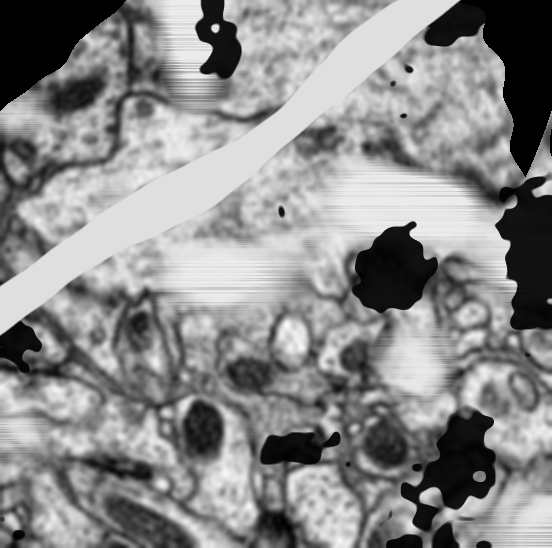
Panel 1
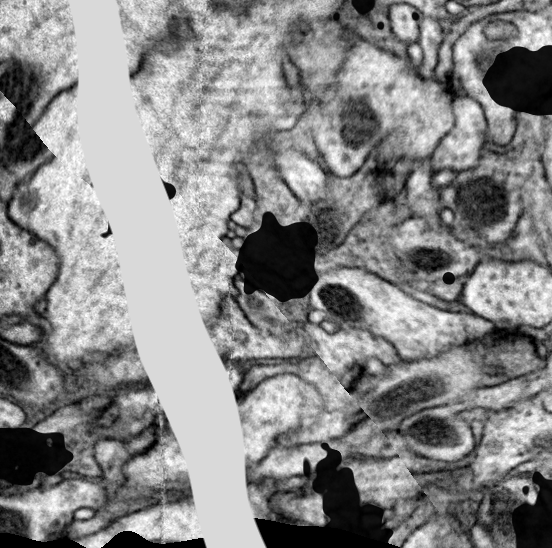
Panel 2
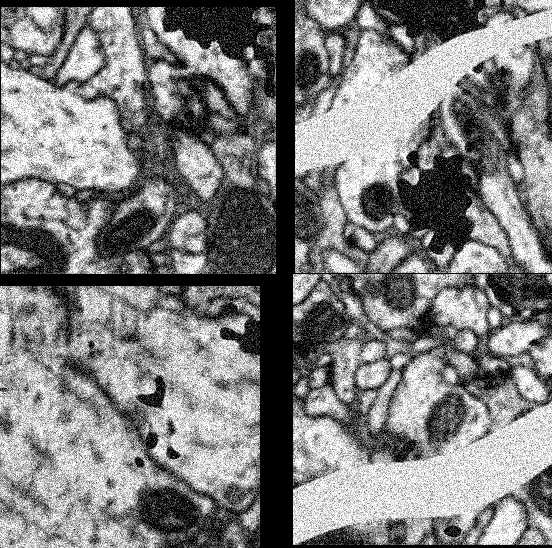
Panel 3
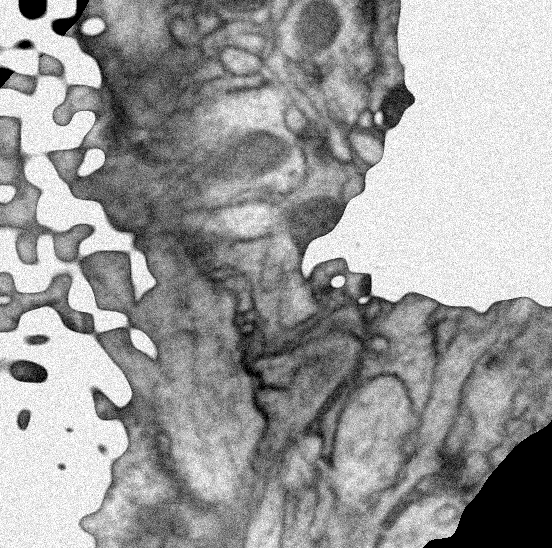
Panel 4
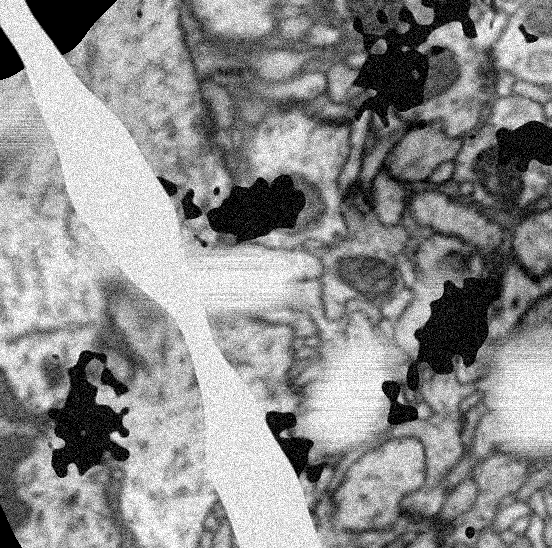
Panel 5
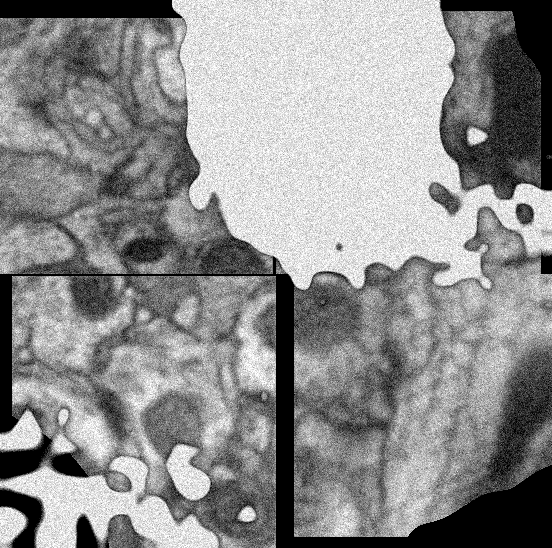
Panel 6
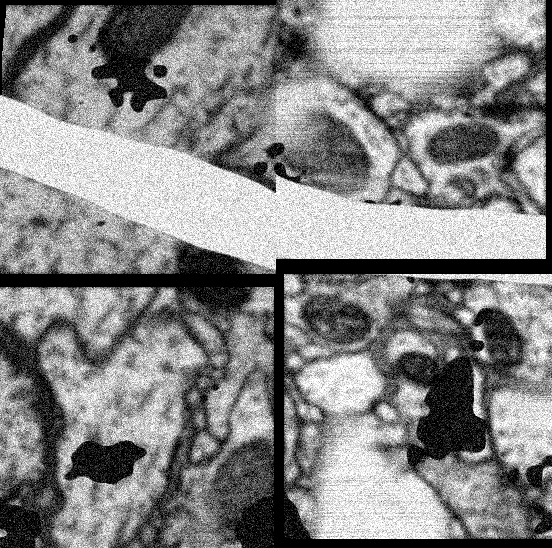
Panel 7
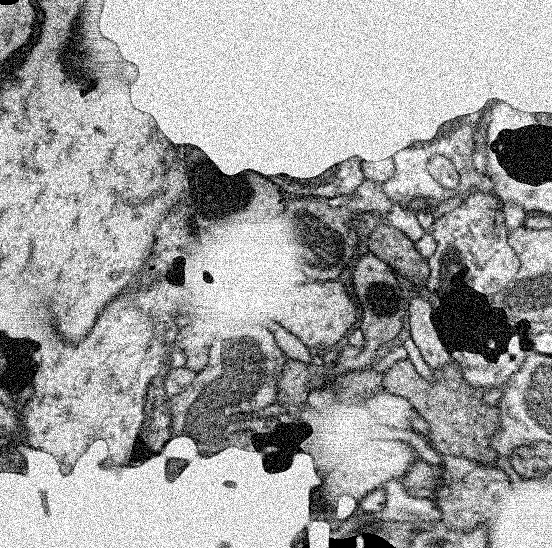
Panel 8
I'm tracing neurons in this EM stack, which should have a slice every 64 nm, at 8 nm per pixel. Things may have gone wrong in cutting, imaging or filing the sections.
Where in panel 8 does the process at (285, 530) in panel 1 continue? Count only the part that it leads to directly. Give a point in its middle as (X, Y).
(456, 412)

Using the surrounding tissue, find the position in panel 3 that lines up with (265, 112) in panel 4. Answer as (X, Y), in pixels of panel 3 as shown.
(421, 392)

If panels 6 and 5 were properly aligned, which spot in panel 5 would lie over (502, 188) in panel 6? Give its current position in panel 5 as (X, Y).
(16, 409)

